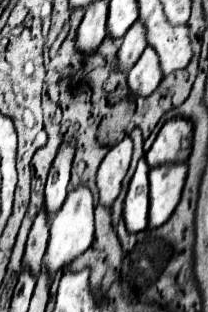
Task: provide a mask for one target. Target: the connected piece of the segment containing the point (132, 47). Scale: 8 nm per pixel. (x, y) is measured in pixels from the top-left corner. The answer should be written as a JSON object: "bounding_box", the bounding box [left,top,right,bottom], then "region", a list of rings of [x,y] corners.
{"bounding_box":[119,21,147,71],"region":[[[135,21],[131,25],[131,29],[125,33],[125,37],[121,39],[121,47],[119,47],[119,69],[121,71],[129,71],[135,61],[141,57],[143,49],[147,47],[147,37],[145,37],[145,25],[141,21]]]}

